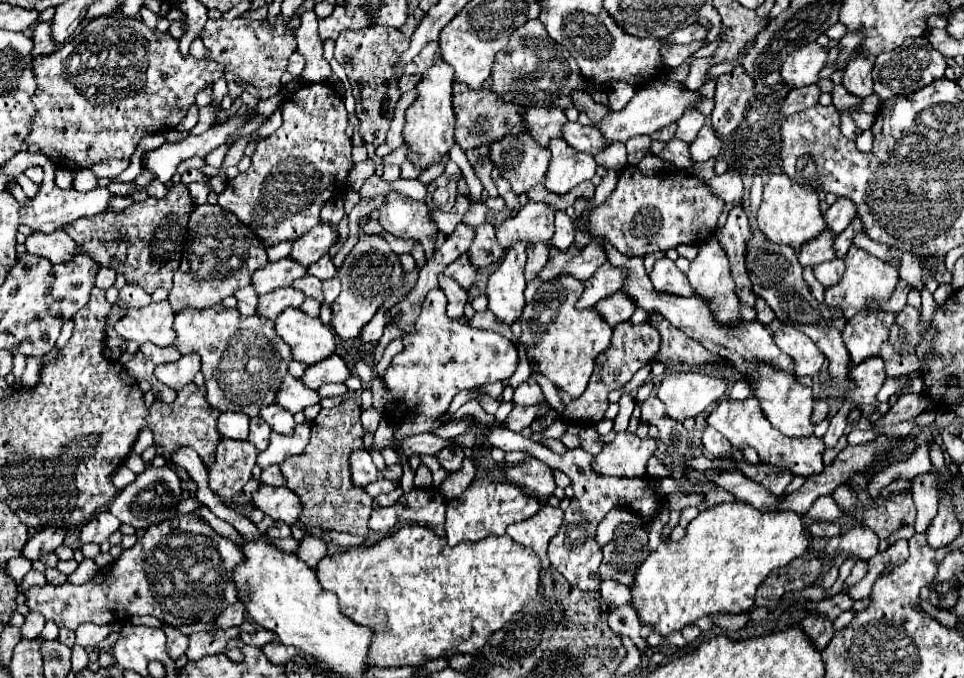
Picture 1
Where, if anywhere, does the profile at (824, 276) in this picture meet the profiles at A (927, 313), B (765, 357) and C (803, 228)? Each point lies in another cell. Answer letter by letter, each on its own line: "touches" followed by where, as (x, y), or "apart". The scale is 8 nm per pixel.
A: apart
B: apart
C: apart

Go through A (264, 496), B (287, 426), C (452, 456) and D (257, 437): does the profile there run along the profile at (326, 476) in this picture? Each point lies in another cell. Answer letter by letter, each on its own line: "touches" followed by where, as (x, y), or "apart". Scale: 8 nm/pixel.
A: touches (301, 501)
B: apart
C: apart
D: apart

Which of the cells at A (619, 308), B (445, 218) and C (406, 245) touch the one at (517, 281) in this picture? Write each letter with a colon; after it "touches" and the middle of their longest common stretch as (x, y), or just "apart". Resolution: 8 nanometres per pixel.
A: apart
B: apart
C: apart

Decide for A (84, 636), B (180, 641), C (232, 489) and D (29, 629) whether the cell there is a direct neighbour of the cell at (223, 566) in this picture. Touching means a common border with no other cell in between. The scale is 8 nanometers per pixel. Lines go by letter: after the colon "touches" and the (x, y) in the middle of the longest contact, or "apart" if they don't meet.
A: touches (91, 623)
B: touches (169, 623)
C: apart
D: touches (39, 613)

